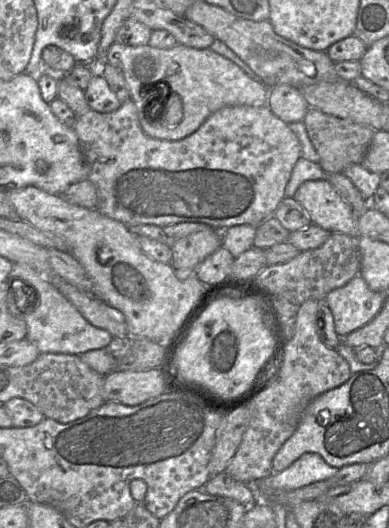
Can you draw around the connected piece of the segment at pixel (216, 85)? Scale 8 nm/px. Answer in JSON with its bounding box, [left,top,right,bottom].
[105,42,269,140]

